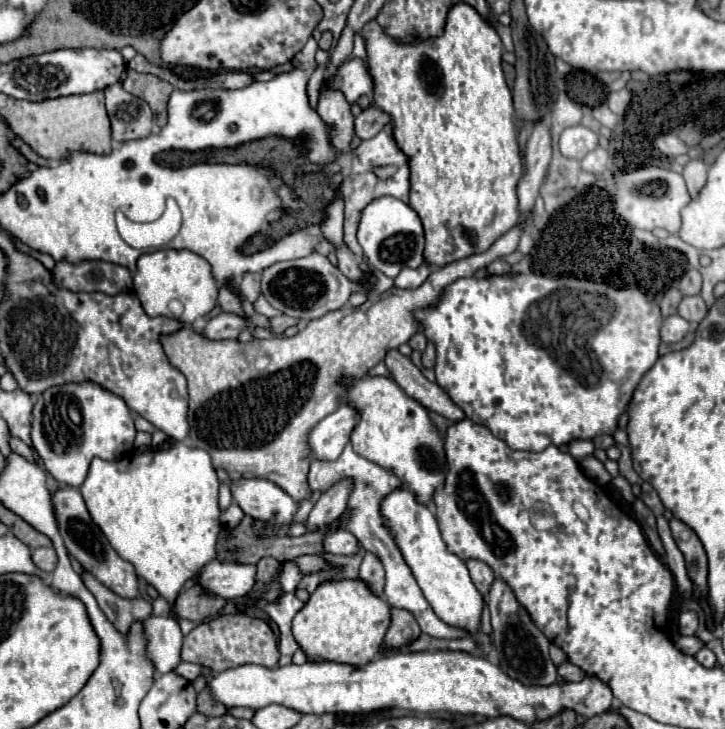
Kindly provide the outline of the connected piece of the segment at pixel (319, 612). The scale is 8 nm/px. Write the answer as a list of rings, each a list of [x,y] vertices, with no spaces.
[[[339,579],[339,581],[323,581],[305,603],[305,607],[293,619],[293,635],[299,647],[307,653],[307,659],[327,659],[347,665],[367,665],[379,651],[391,623],[391,607],[379,595],[371,591],[371,587],[361,579]]]

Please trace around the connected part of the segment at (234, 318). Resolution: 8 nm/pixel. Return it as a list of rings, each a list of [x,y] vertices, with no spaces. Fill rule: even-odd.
[[[221,313],[207,323],[203,333],[209,339],[237,339],[247,325],[249,317],[241,317],[237,313]]]

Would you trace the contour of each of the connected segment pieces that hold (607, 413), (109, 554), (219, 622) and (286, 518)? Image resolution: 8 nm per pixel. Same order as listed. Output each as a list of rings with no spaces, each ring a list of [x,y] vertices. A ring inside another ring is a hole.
[[[509,273],[509,275],[491,275],[485,279],[457,279],[453,285],[449,285],[439,299],[437,307],[417,311],[415,315],[419,323],[423,325],[423,333],[429,341],[437,345],[437,363],[435,363],[435,375],[439,387],[447,391],[447,395],[453,399],[455,405],[459,405],[465,415],[479,423],[485,425],[495,437],[503,439],[511,449],[531,449],[531,451],[543,451],[549,445],[567,445],[577,439],[595,439],[597,435],[613,435],[617,429],[617,421],[621,413],[625,411],[627,403],[631,401],[631,395],[643,377],[647,373],[659,353],[659,325],[663,323],[659,303],[643,289],[637,285],[627,285],[627,287],[617,287],[613,283],[597,283],[591,279],[577,279],[577,277],[545,277],[545,275],[523,275],[523,273]]]
[[[73,487],[57,489],[55,495],[53,495],[53,505],[57,509],[59,531],[61,531],[61,537],[65,541],[65,547],[81,563],[81,567],[85,571],[93,573],[107,589],[111,589],[119,597],[135,599],[139,595],[139,577],[135,573],[135,567],[129,561],[125,561],[125,559],[121,559],[117,555],[117,551],[109,545],[109,541],[101,533],[101,529],[91,521],[81,493],[77,489],[73,489]]]
[[[237,613],[237,615],[221,615],[209,623],[195,627],[183,641],[181,659],[211,667],[213,671],[225,671],[245,663],[275,667],[279,661],[279,649],[277,649],[277,637],[265,621]]]
[[[235,477],[231,481],[231,491],[245,515],[259,521],[269,521],[269,525],[277,529],[291,525],[299,509],[299,503],[291,495],[267,479]]]

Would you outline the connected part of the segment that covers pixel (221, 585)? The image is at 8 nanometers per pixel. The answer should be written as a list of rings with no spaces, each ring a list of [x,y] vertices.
[[[211,561],[199,573],[199,583],[223,599],[239,599],[253,589],[255,577],[255,565]]]

